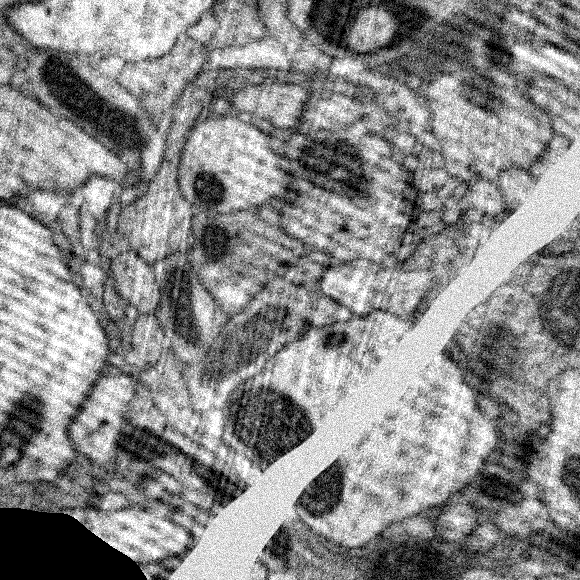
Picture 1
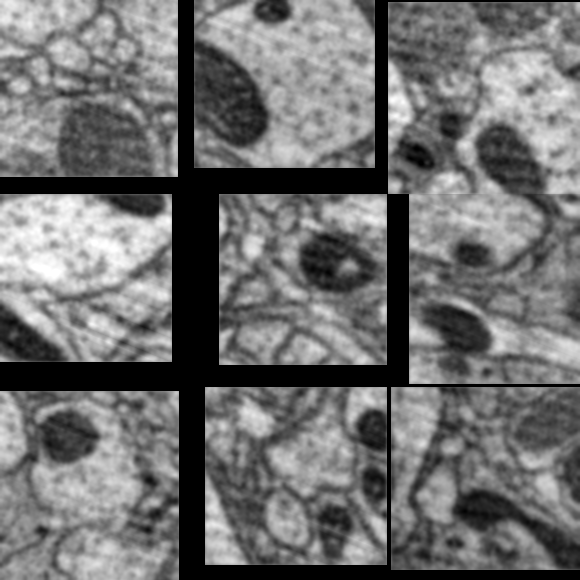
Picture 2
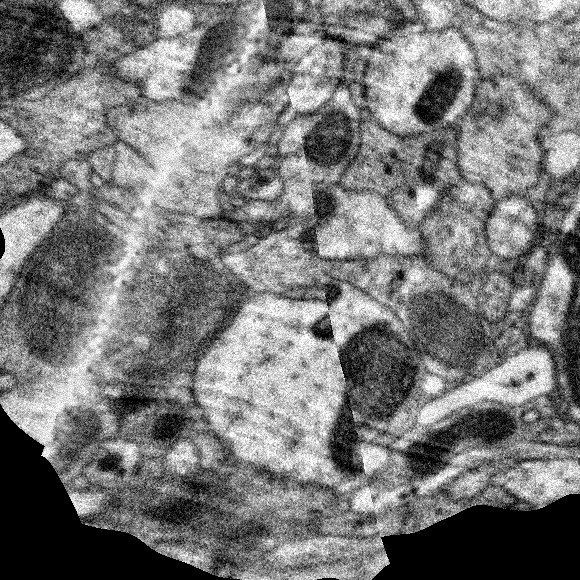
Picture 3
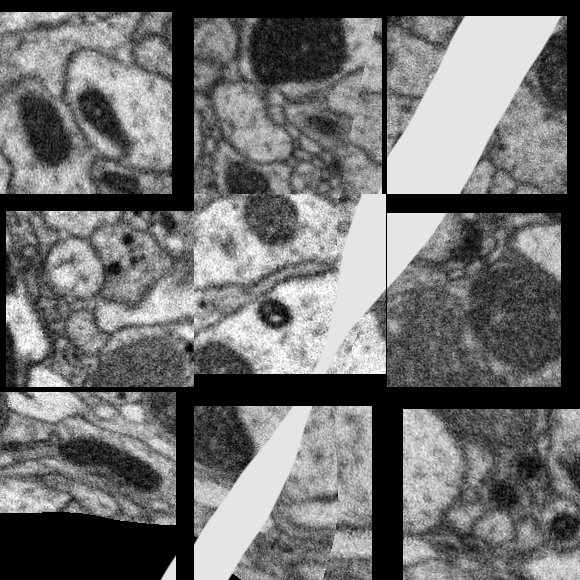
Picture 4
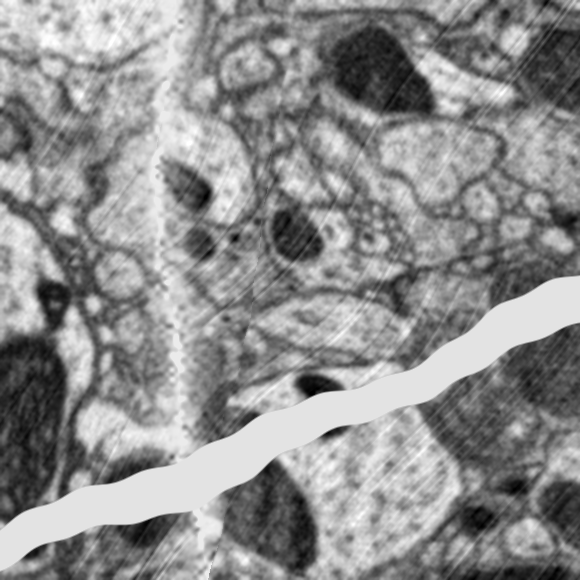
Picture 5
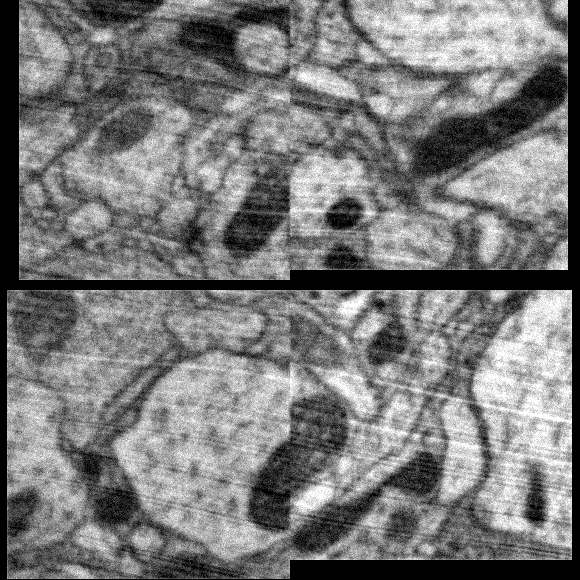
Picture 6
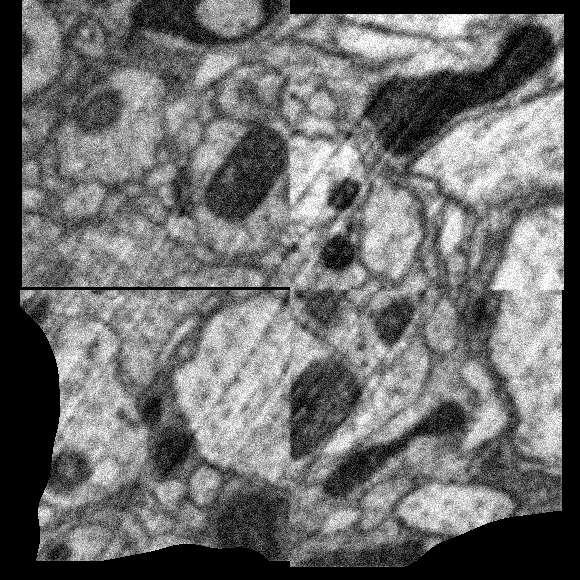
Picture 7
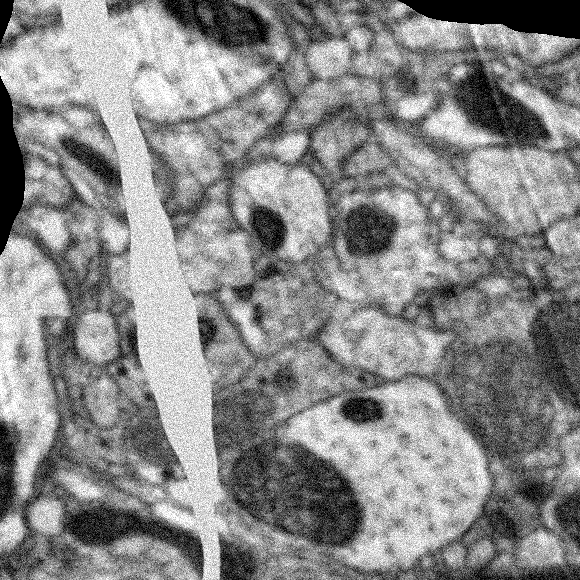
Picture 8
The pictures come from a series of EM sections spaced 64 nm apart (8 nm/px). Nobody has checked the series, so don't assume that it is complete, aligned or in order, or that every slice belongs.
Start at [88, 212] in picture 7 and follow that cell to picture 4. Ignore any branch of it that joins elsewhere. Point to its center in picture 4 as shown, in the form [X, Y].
[477, 178]

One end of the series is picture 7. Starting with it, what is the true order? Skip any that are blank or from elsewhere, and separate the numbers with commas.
7, 6, 1, 2, 8, 5, 3, 4

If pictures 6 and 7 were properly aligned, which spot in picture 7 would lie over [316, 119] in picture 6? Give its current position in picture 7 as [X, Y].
[295, 93]

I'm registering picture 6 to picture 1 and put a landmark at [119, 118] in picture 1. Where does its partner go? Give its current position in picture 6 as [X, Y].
[473, 132]

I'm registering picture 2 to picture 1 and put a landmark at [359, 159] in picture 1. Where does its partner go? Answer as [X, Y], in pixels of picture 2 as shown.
[98, 433]

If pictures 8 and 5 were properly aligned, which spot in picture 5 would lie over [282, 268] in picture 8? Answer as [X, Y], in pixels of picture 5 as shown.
[214, 241]

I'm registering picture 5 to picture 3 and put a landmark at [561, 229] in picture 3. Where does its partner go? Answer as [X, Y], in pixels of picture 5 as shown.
[65, 277]

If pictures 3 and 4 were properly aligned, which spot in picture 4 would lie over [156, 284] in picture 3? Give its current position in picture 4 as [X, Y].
[439, 330]

